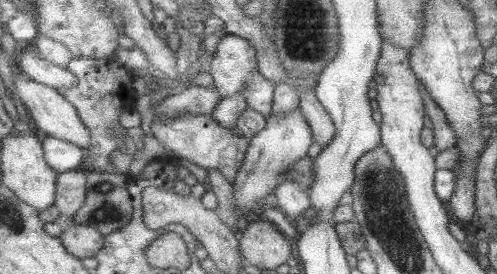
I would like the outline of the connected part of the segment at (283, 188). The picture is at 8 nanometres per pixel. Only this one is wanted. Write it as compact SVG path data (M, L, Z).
M284 182L276 191L279 207L292 222L300 221L304 217L304 212L313 207L310 193L295 182Z

